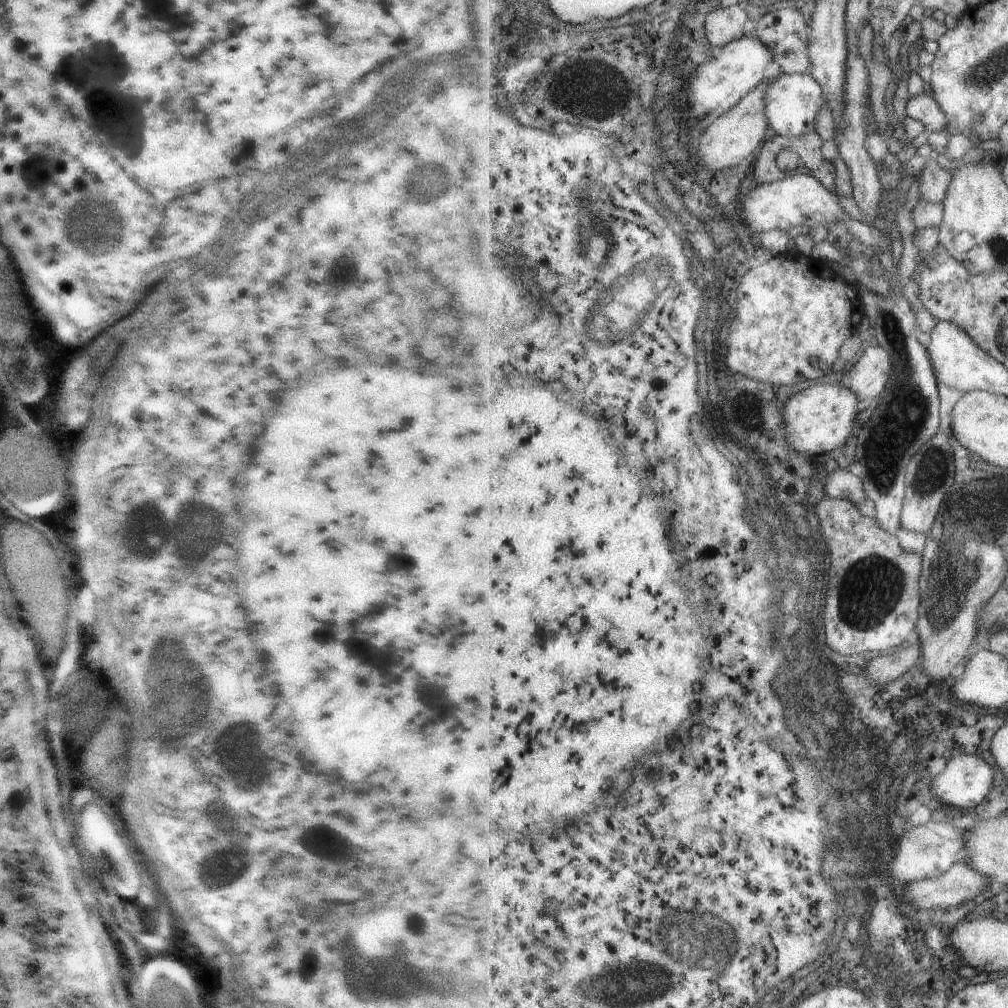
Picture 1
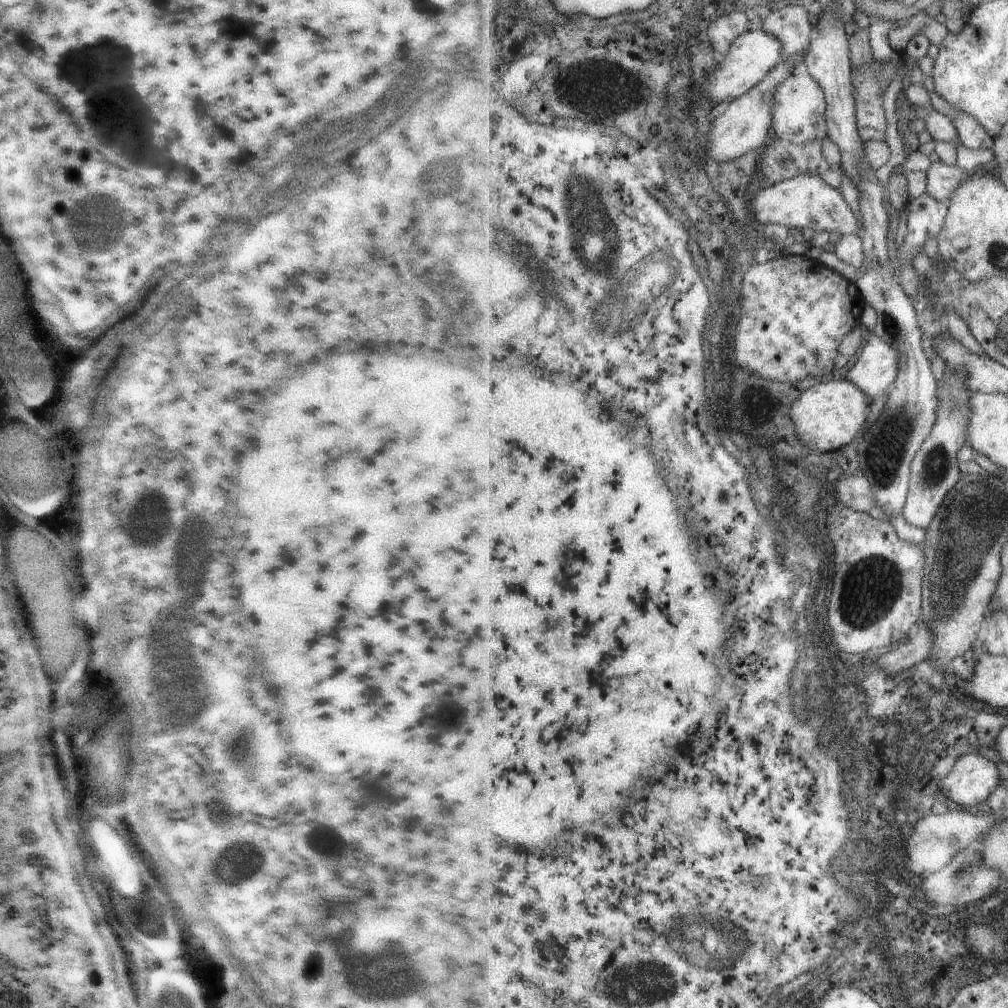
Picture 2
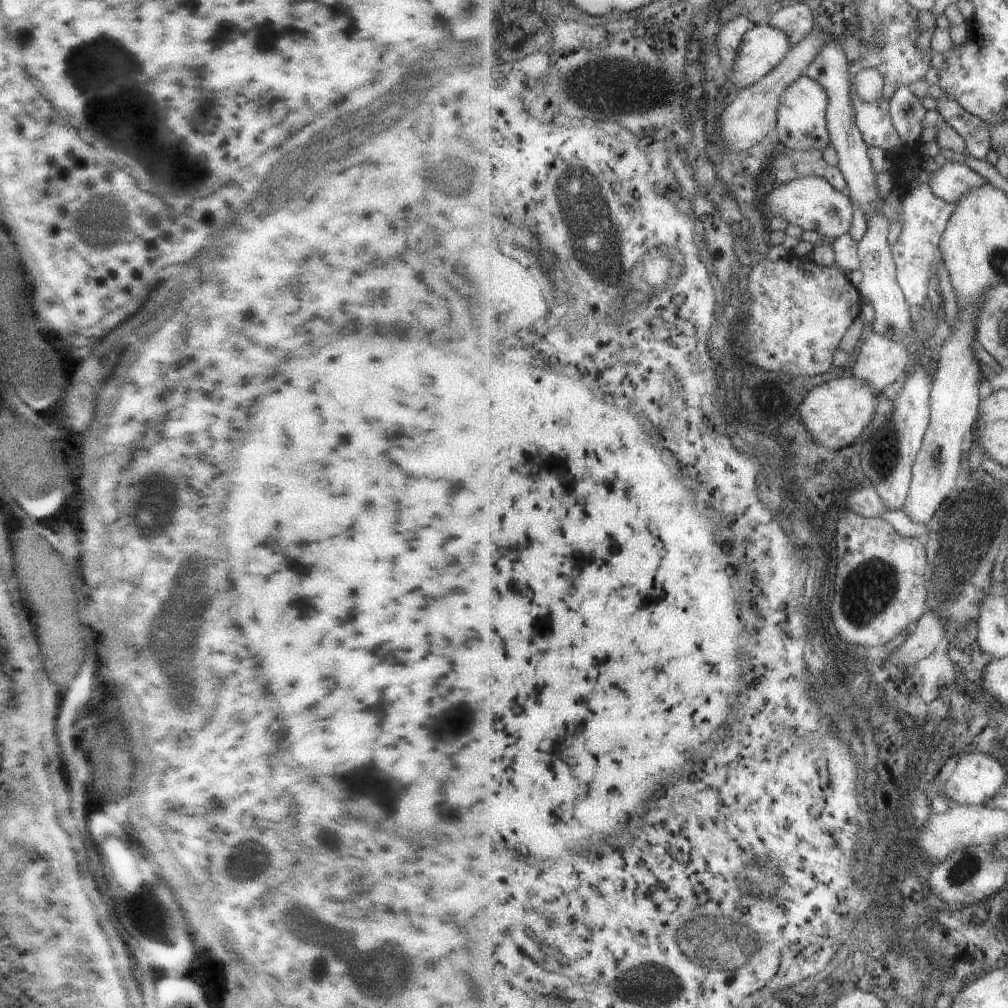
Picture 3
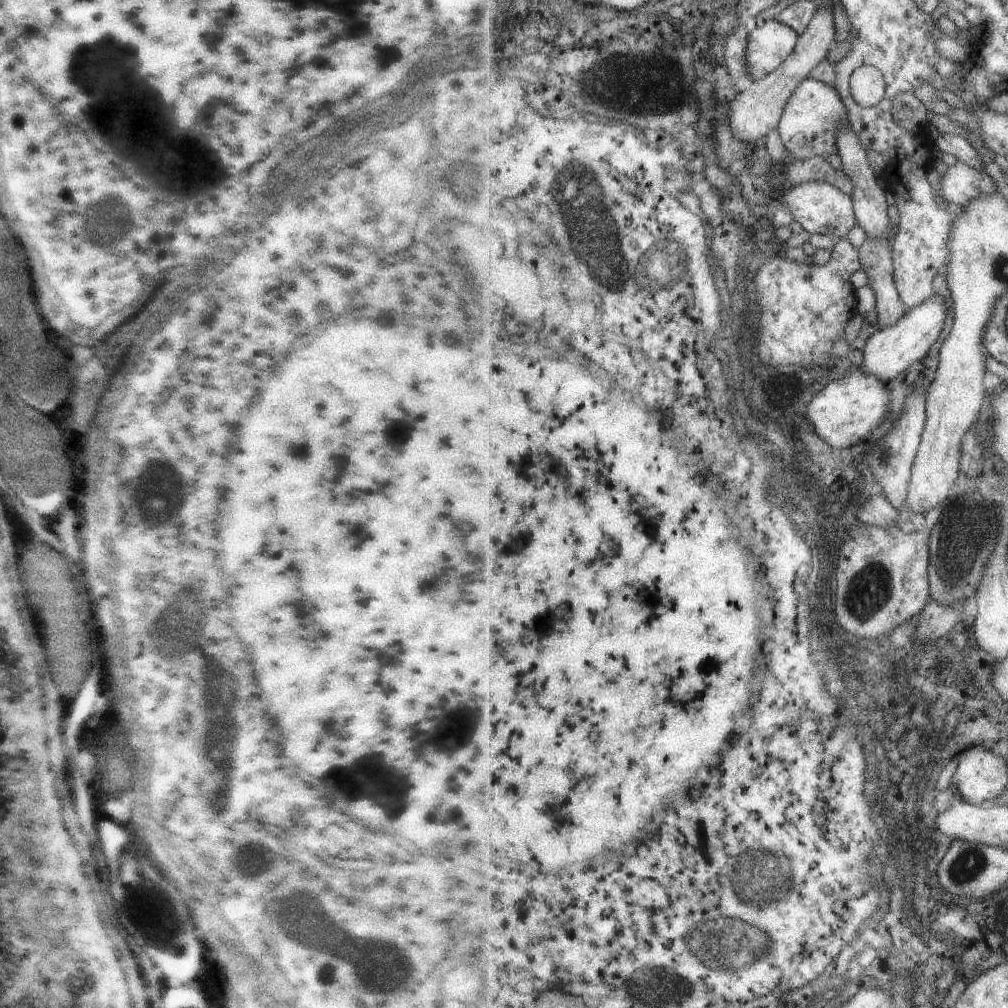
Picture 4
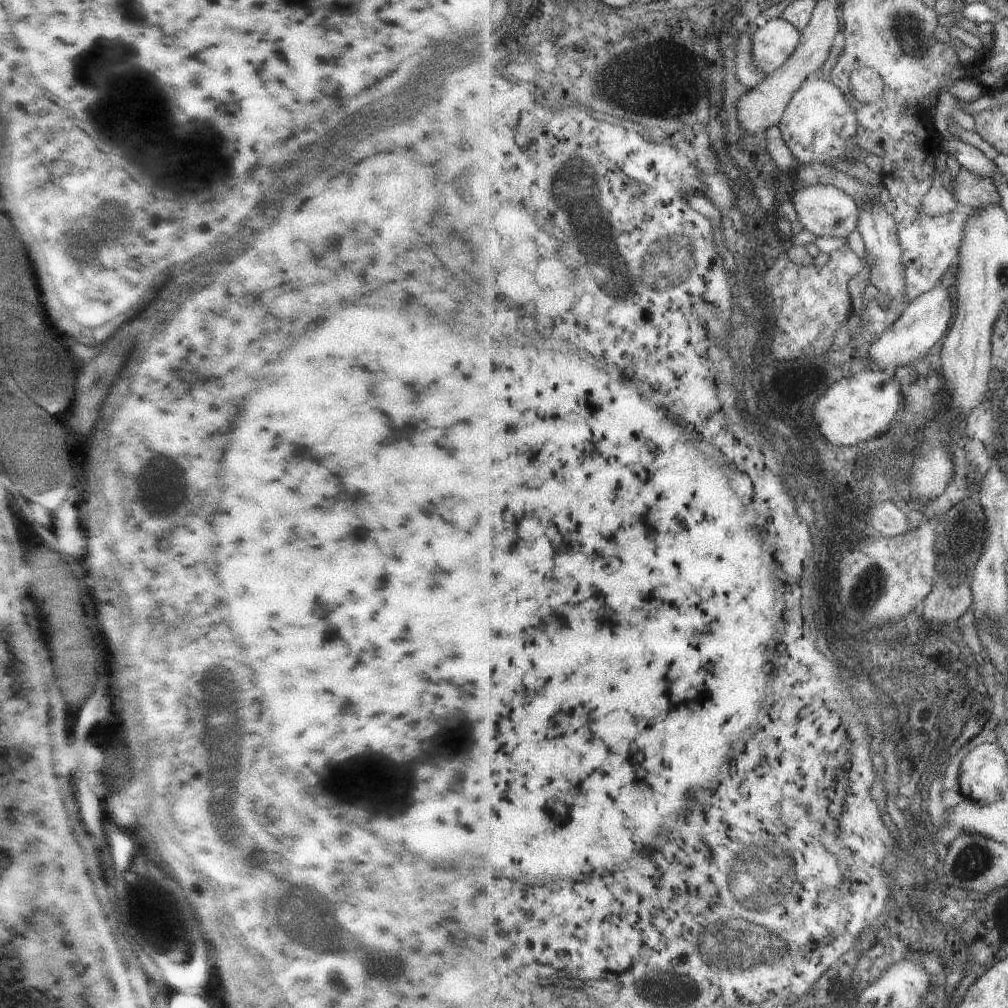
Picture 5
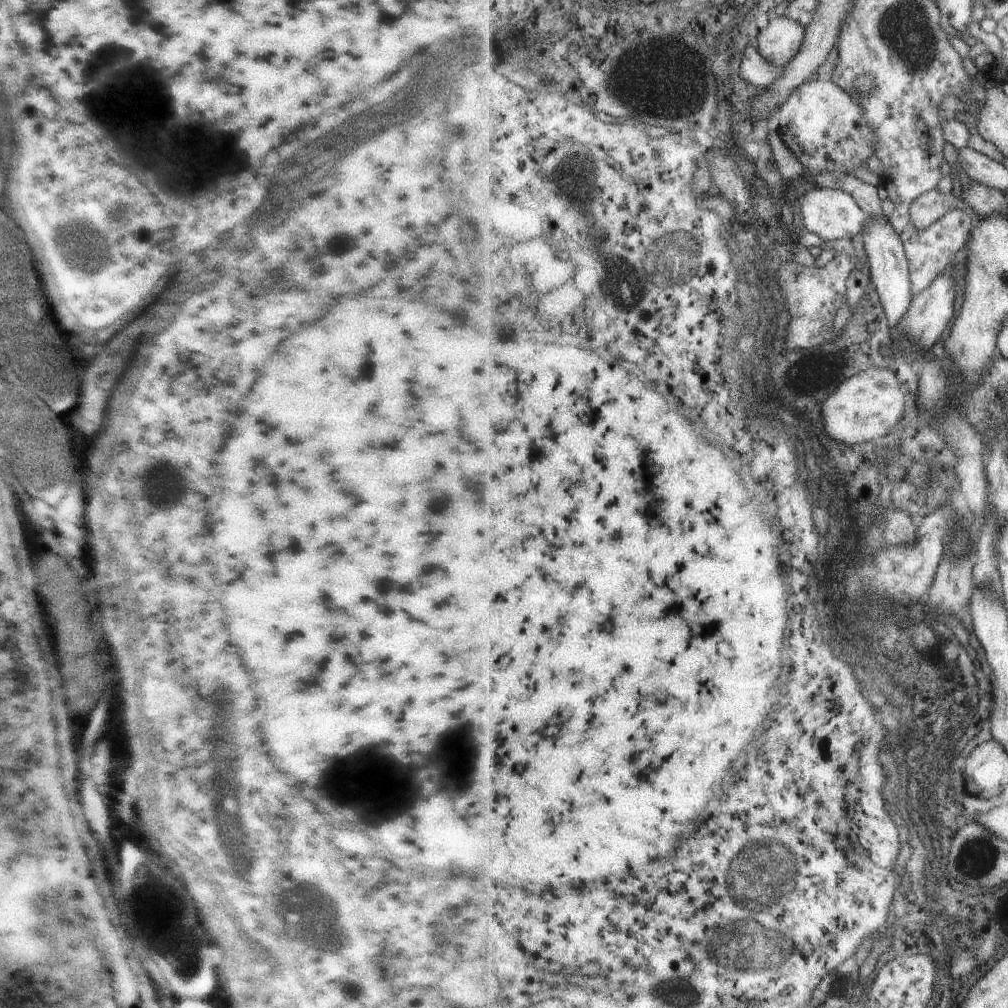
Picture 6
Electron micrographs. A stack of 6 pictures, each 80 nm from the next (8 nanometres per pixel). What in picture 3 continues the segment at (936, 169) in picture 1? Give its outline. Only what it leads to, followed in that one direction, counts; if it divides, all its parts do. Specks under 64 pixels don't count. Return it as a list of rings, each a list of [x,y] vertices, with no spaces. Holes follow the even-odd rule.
[[[947,162],[933,173],[929,183],[933,193],[949,203],[959,202],[967,192],[987,184],[988,180],[971,170],[965,162]]]

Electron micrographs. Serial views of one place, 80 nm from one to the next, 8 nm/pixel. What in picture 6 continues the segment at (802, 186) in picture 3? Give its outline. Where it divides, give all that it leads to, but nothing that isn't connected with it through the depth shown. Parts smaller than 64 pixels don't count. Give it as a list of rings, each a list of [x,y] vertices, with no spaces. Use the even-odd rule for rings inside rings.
[[[817,187],[801,198],[801,213],[805,218],[805,228],[819,236],[823,241],[851,239],[856,234],[863,234],[869,216],[851,194],[843,190]]]

